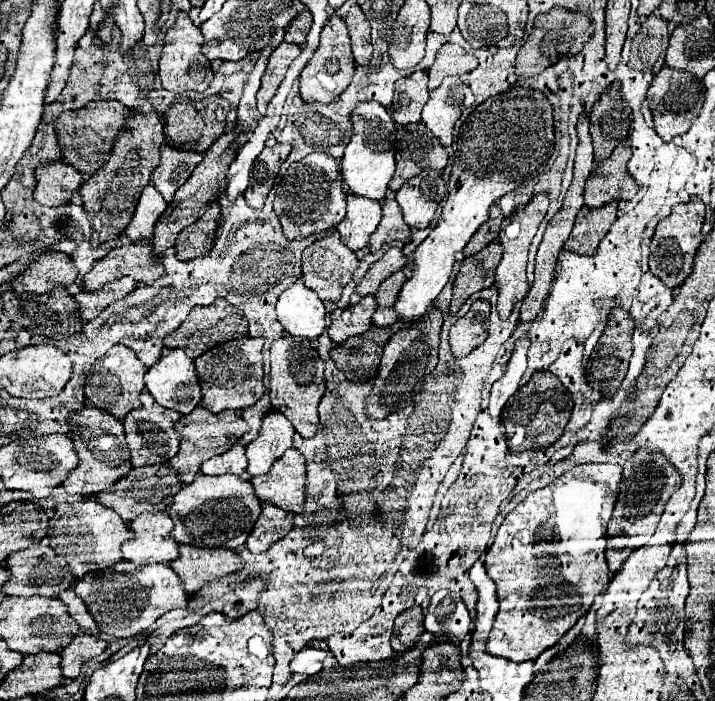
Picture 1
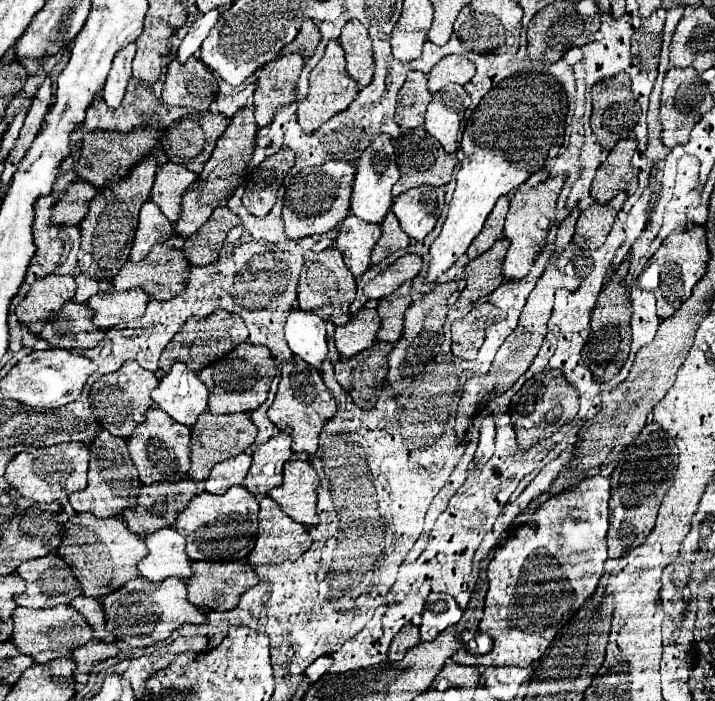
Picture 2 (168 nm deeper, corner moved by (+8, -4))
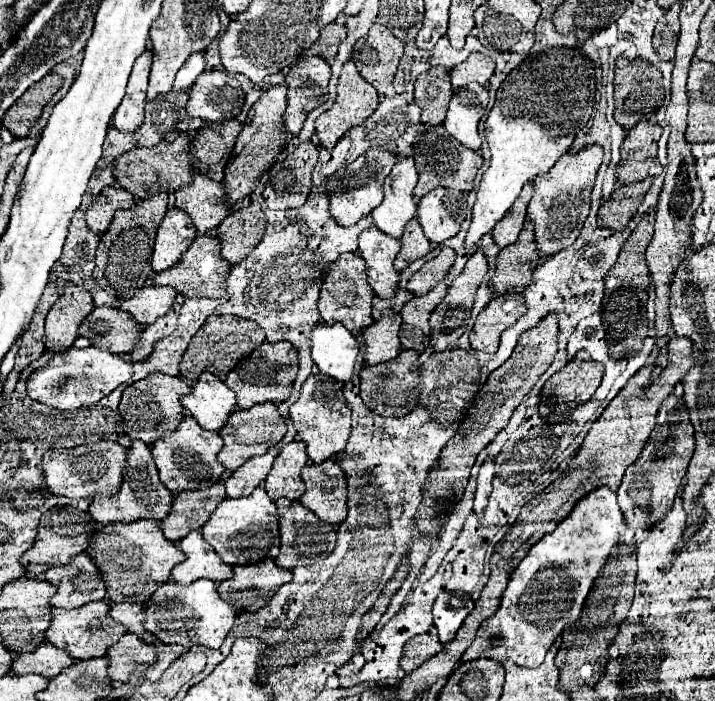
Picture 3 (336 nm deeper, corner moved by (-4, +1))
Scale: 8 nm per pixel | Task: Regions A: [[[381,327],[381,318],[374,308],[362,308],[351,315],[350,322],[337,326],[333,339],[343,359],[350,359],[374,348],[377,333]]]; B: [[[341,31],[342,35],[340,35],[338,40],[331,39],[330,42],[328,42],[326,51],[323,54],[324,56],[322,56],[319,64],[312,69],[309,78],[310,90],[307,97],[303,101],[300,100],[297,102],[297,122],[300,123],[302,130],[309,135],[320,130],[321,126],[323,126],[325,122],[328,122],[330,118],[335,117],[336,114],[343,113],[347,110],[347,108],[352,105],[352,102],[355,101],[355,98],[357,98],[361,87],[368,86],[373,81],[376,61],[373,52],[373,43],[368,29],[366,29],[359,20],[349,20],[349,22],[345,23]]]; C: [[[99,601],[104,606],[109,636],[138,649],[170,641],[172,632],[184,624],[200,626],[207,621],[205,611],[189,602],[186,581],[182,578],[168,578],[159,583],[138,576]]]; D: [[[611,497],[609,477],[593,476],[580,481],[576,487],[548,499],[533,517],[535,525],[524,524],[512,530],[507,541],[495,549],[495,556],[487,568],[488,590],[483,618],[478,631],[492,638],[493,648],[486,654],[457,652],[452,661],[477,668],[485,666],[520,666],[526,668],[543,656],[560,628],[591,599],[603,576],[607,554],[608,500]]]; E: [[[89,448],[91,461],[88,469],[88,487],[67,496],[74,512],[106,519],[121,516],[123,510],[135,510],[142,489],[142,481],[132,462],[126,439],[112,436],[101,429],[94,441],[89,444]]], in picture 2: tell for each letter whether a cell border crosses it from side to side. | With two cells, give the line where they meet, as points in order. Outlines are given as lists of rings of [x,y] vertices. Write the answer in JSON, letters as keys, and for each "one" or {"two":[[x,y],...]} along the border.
{"A":"one","B":{"two":[[339,39],[338,41],[344,53],[345,69],[360,87]]},"C":"one","D":"one","E":"one"}

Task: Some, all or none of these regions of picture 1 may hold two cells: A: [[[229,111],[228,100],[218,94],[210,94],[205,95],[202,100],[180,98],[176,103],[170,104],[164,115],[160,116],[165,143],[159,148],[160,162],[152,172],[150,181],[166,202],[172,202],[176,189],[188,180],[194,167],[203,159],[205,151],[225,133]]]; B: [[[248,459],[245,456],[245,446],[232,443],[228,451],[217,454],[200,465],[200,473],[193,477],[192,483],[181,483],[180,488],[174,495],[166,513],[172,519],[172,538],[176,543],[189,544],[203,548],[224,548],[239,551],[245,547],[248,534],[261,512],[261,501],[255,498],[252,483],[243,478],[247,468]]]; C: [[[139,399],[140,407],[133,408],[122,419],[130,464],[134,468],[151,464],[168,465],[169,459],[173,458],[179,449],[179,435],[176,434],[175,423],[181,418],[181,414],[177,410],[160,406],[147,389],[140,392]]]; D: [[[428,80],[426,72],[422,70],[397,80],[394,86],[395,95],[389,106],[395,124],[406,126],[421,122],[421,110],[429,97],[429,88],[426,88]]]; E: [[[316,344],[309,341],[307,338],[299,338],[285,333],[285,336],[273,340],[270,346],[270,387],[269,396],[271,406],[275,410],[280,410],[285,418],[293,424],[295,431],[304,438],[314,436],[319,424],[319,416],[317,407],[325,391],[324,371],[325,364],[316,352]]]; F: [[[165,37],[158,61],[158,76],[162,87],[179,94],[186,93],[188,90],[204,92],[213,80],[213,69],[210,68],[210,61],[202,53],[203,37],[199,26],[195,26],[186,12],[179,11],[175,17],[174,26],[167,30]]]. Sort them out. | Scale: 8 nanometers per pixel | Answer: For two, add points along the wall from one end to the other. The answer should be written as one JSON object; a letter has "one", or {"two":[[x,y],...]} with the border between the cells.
{"A":{"two":[[165,143],[184,148],[203,153]]},"B":{"two":[[200,473],[203,472],[209,475],[233,473],[241,476]]},"C":"one","D":"one","E":"one","F":"one"}

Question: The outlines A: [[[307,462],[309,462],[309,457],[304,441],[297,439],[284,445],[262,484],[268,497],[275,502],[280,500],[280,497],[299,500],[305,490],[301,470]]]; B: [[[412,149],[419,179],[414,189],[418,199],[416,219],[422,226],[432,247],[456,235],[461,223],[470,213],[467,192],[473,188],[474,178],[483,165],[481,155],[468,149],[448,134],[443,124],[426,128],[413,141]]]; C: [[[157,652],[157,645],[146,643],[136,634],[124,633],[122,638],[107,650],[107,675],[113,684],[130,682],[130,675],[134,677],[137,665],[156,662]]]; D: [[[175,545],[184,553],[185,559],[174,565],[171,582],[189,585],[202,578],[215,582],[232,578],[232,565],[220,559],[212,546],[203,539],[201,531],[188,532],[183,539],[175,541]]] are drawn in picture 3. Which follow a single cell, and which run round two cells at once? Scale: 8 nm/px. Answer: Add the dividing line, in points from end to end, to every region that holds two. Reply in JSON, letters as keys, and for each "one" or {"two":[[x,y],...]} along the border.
{"A":"one","B":{"two":[[466,192],[448,186],[435,186],[418,199]]},"C":"one","D":"one"}

